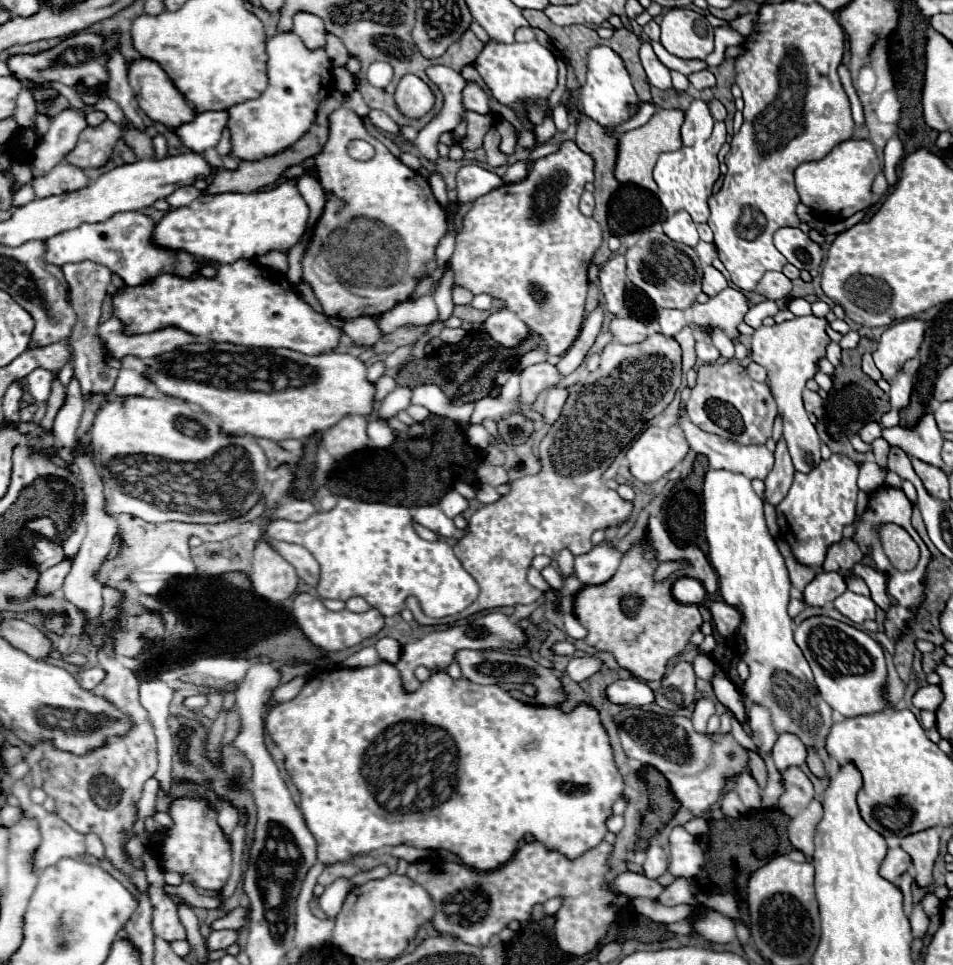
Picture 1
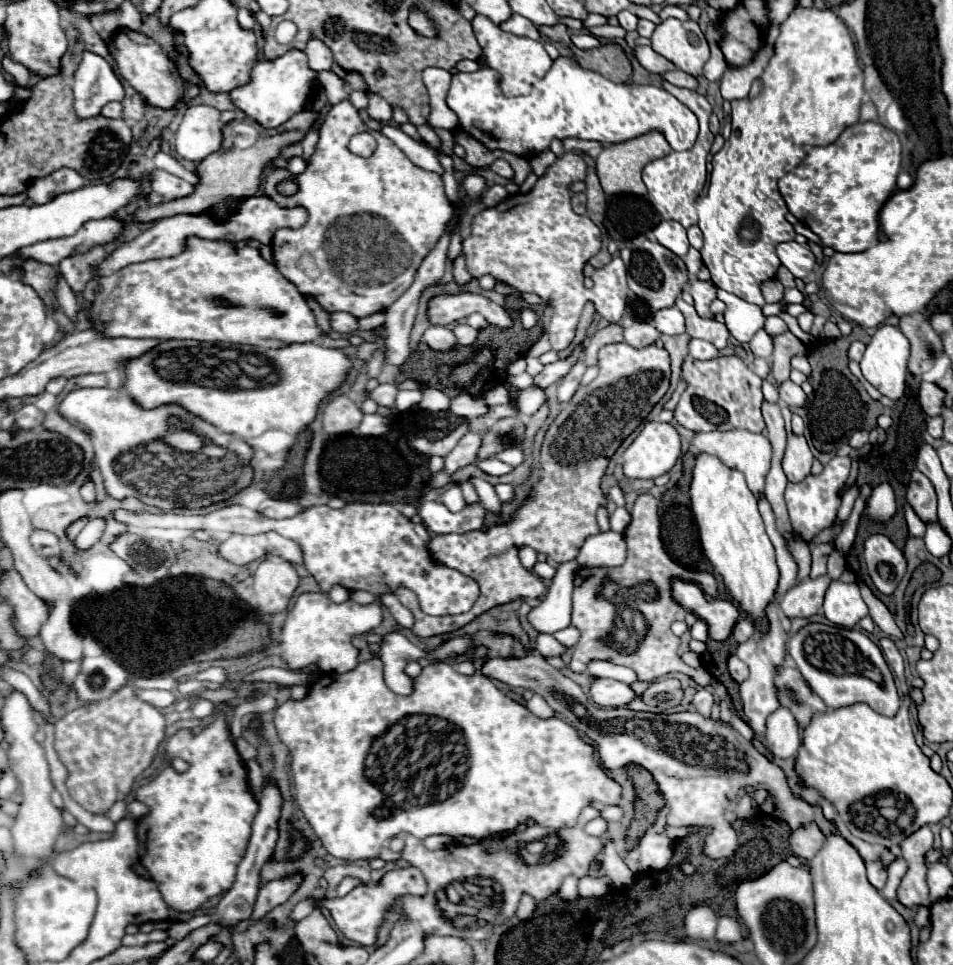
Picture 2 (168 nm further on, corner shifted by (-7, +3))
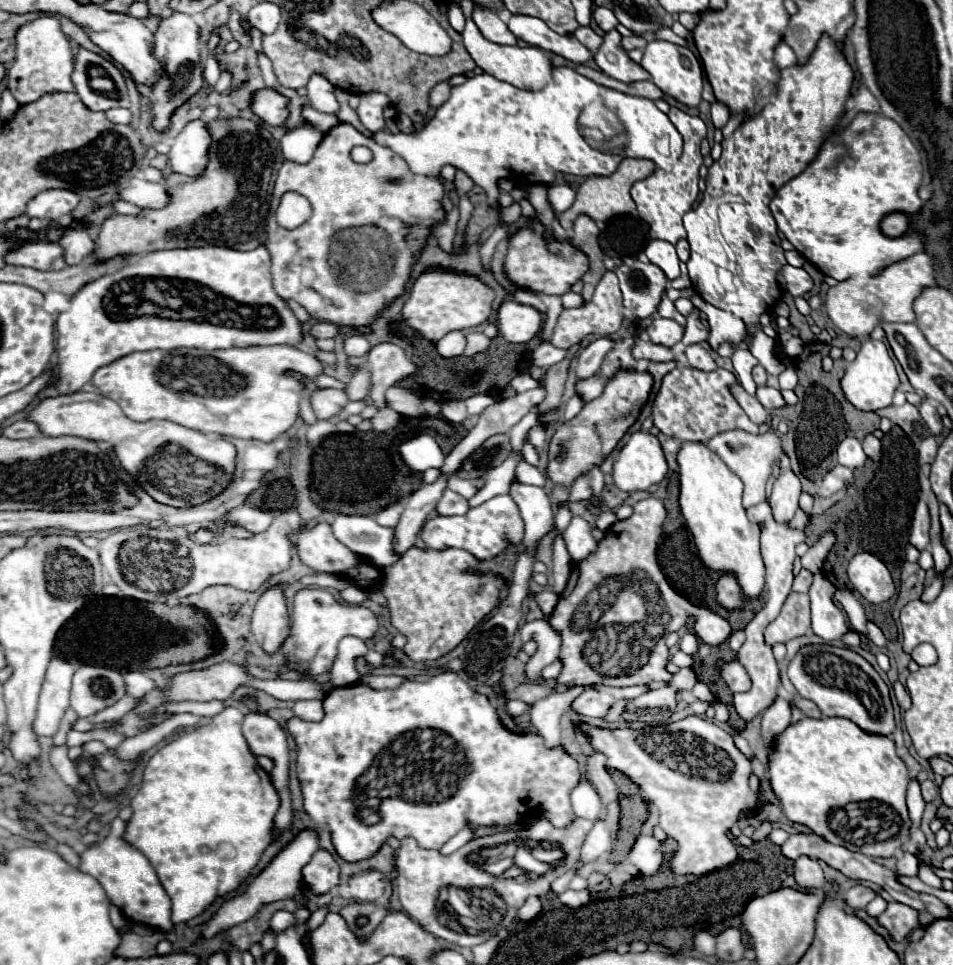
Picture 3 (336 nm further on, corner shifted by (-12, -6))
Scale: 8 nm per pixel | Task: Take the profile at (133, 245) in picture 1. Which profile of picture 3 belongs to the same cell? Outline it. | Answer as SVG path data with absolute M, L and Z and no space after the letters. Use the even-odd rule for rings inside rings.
M27 244L27 248L19 248L19 252L11 252L7 256L7 264L25 266L35 270L49 270L53 260L63 256L63 248L59 244Z

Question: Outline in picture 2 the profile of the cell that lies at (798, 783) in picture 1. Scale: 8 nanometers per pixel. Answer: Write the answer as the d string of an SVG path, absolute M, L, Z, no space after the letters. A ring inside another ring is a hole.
M526 655L520 659L492 659L482 667L482 673L512 687L530 689L542 695L558 715L566 717L580 735L590 739L590 743L598 751L598 761L606 771L620 769L624 767L624 763L634 763L650 771L654 781L658 783L658 791L666 799L666 807L670 809L666 817L668 825L712 829L706 835L702 847L702 853L710 859L730 857L738 847L738 835L724 819L724 811L728 803L736 799L738 789L746 785L768 785L790 831L796 831L798 827L814 821L814 809L788 791L784 771L776 763L760 755L754 745L744 739L734 727L722 721L702 717L696 711L658 715L630 711L626 707L596 709L574 681L548 665L540 655Z

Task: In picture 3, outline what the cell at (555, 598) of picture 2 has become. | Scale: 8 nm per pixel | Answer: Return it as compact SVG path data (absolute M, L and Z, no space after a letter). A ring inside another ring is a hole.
M547 618L525 622L521 626L519 634L521 634L523 642L535 640L539 644L535 656L531 656L531 660L527 662L527 668L525 668L527 678L535 680L539 676L539 672L559 656L561 634L551 626L551 622Z

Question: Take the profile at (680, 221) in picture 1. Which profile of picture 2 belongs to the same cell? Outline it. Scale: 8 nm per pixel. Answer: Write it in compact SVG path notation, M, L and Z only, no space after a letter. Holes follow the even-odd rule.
M662 221L654 227L654 237L662 247L672 251L678 257L684 257L686 251L690 249L688 239L686 239L686 229L680 223L674 221Z

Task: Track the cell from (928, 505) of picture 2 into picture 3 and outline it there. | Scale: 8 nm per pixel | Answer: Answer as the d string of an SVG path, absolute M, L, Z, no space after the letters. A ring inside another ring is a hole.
M919 500L915 506L913 514L913 526L911 526L911 544L917 546L919 550L929 546L929 528L931 528L931 516L929 516L929 506Z

